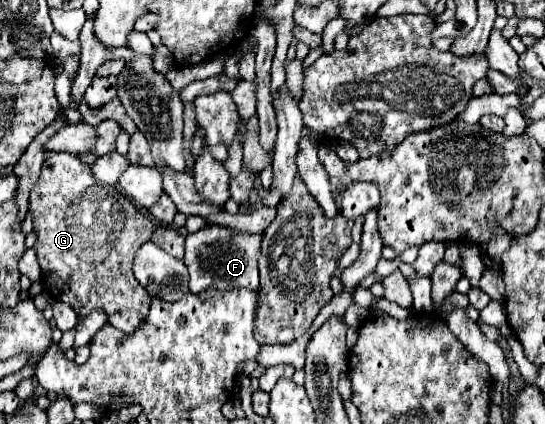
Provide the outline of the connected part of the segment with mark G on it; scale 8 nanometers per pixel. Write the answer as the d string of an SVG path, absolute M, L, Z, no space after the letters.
M48 153L48 155L46 155L44 165L42 165L42 171L40 171L40 177L38 177L38 181L34 183L34 187L32 187L32 191L30 191L30 211L32 211L32 215L34 215L34 231L38 233L38 241L36 241L34 249L36 249L38 265L40 265L42 273L44 273L44 275L42 275L42 281L44 281L48 293L50 293L56 301L68 303L68 305L76 311L78 321L82 321L88 313L92 313L92 311L96 311L96 309L102 309L102 311L106 313L106 317L108 317L108 323L114 325L116 329L120 329L120 331L124 331L124 333L132 333L132 331L136 331L136 327L140 327L140 323L142 323L142 321L146 319L146 315L148 315L148 309L150 309L150 297L146 295L146 291L138 285L138 281L136 281L134 275L132 275L134 253L136 253L146 241L152 241L152 243L156 243L156 245L160 245L160 249L168 251L168 255L178 257L178 259L184 257L184 235L182 235L178 229L172 229L172 227L160 227L156 221L148 219L140 209L136 209L136 207L134 207L134 205L132 205L122 193L118 193L116 187L110 187L110 185L102 185L102 183L98 183L98 181L92 177L90 165L82 163L82 161L78 159L78 155L70 155L70 153Z

